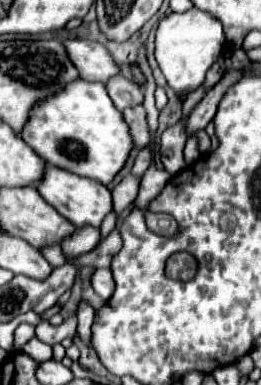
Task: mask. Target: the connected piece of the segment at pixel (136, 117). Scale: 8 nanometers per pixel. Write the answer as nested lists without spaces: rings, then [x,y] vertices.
[[[138,105],[138,107],[126,109],[122,115],[124,115],[124,121],[130,127],[130,133],[132,133],[132,139],[136,143],[136,147],[148,145],[150,127],[148,127],[148,121],[146,121],[146,109],[142,105]]]

